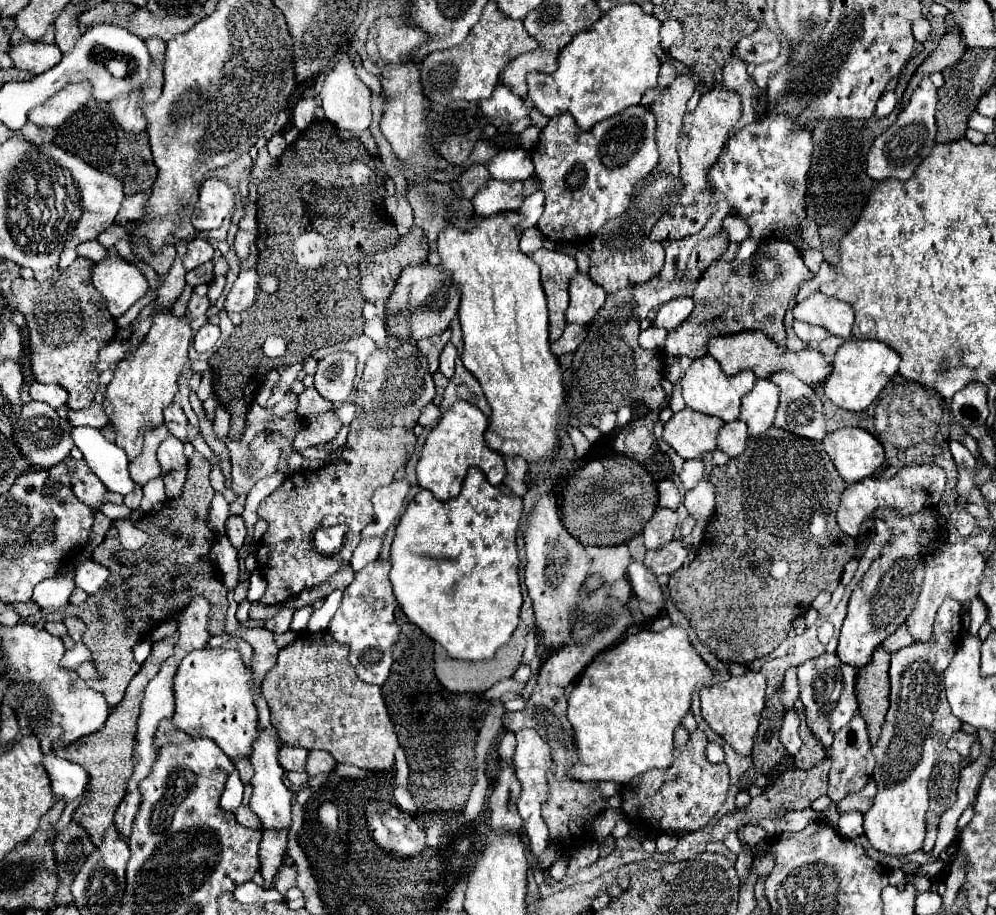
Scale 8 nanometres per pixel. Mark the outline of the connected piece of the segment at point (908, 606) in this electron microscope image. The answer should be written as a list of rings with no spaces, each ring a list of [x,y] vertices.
[[[932,508],[906,518],[886,516],[886,524],[892,528],[894,538],[884,546],[882,554],[874,560],[864,580],[852,592],[852,598],[848,602],[848,614],[840,632],[840,644],[836,650],[836,656],[842,660],[842,664],[856,668],[866,666],[872,658],[874,648],[880,646],[886,640],[886,636],[890,636],[912,612],[924,576],[922,550],[936,536],[936,520]]]

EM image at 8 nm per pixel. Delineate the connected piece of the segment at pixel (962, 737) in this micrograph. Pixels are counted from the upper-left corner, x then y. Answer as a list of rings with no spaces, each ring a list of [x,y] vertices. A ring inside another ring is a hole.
[[[958,730],[950,740],[948,740],[948,748],[954,748],[954,750],[958,750],[958,754],[962,756],[962,760],[964,758],[968,758],[968,754],[970,754],[970,748],[974,746],[974,742],[978,740],[978,736],[976,734],[964,734],[962,730]]]

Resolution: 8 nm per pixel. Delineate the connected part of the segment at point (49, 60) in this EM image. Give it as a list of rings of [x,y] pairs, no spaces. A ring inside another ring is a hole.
[[[24,40],[16,46],[10,46],[8,50],[14,68],[28,70],[32,74],[42,74],[56,66],[62,58],[62,52],[56,44],[44,44],[44,42],[30,42]]]

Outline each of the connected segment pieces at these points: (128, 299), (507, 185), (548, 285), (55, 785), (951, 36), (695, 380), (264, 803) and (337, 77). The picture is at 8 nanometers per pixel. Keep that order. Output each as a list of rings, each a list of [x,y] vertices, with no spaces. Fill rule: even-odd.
[[[112,248],[104,262],[94,266],[92,284],[108,300],[108,310],[114,318],[120,318],[134,302],[148,294],[146,276],[134,266],[124,262]]]
[[[490,178],[490,182],[486,182],[486,186],[472,198],[472,206],[476,216],[486,218],[502,210],[518,210],[522,200],[522,182],[504,182]]]
[[[546,248],[536,250],[534,254],[528,254],[538,266],[540,266],[540,274],[542,274],[542,286],[548,298],[548,324],[550,324],[550,342],[556,342],[562,336],[562,330],[566,326],[566,308],[568,308],[568,282],[570,278],[576,274],[576,260],[568,254],[560,254],[560,252],[552,252]]]
[[[52,750],[44,754],[44,770],[48,772],[52,792],[56,798],[64,800],[76,800],[84,794],[84,788],[88,784],[88,772],[74,762],[58,758]]]
[[[950,30],[944,34],[944,38],[940,40],[938,48],[918,66],[918,70],[914,72],[912,80],[908,82],[908,88],[902,96],[902,108],[906,106],[906,102],[910,100],[910,94],[918,88],[920,80],[934,74],[934,72],[942,72],[944,68],[952,66],[956,60],[960,60],[960,56],[964,54],[964,46],[962,46],[962,38],[958,34],[958,30]]]
[[[702,356],[690,364],[690,368],[684,372],[680,384],[682,384],[682,396],[686,404],[702,414],[716,416],[724,422],[734,422],[740,414],[740,398],[754,388],[756,376],[752,370],[742,370],[734,376],[728,376],[722,372],[720,364],[712,356]]]
[[[262,726],[258,728],[258,738],[254,742],[250,762],[252,762],[252,768],[254,768],[254,778],[250,782],[252,788],[254,788],[254,794],[250,798],[250,808],[258,814],[264,828],[290,828],[290,798],[292,798],[292,792],[282,782],[284,770],[278,764],[278,740],[270,730],[266,730]]]
[[[352,58],[342,60],[342,62],[336,62],[336,66],[326,74],[326,80],[324,80],[322,90],[320,90],[320,100],[322,100],[322,108],[324,108],[326,118],[332,124],[336,124],[340,130],[350,130],[350,132],[368,130],[368,126],[372,122],[370,98],[372,98],[372,92],[358,78],[356,66],[354,66],[354,60]]]

